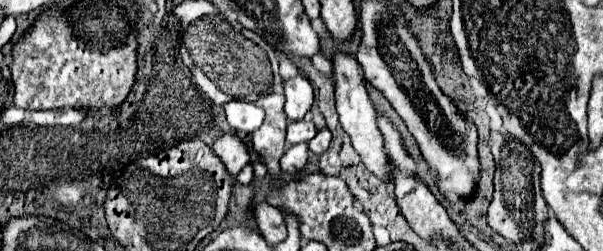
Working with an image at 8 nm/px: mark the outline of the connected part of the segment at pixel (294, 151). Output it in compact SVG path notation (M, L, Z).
M302 142L298 146L288 146L284 156L280 158L280 166L282 166L282 170L294 174L304 168L306 160L308 160L308 144Z

